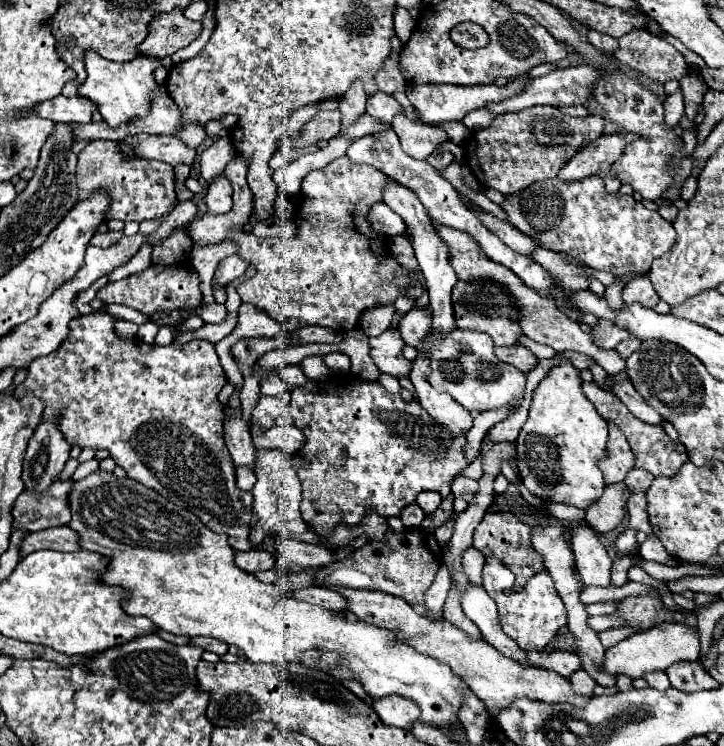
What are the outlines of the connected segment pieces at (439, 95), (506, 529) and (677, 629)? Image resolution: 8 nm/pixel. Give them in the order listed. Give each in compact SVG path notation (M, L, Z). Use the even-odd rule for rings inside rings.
M531 78L515 80L505 86L495 86L495 84L489 84L489 86L453 86L453 84L449 84L449 86L433 86L433 84L411 86L411 88L407 88L407 98L409 98L411 106L417 110L419 122L429 124L429 126L439 126L443 122L459 122L459 120L463 120L463 116L467 112L471 112L475 108L483 108L493 102L511 98L513 94L519 94L529 84L529 80Z
M493 512L493 514L485 514L485 518L481 520L481 524L475 528L473 534L473 546L483 552L485 556L495 556L499 558L513 574L515 574L515 582L517 584L525 584L533 574L543 572L543 558L541 554L537 554L529 542L529 526L519 522L513 514L509 512Z
M663 622L651 630L637 632L623 642L605 650L603 670L611 676L627 674L629 678L641 678L649 672L665 672L673 662L699 660L699 634L681 622Z

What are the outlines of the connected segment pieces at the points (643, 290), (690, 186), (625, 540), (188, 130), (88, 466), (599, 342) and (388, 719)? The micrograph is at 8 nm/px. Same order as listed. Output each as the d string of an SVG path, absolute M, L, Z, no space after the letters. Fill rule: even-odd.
M639 276L639 278L633 278L631 282L625 284L623 302L629 304L629 306L633 302L639 302L645 308L655 308L657 302L659 302L659 296L657 296L651 280L647 276Z
M693 167L691 175L686 180L684 189L680 193L681 198L683 198L686 201L689 201L691 198L693 198L697 189L698 176L699 174L694 170Z
M625 530L617 538L617 550L623 552L623 554L629 554L635 548L635 544L637 544L637 538L635 536L637 536L637 530Z
M185 126L179 134L177 134L189 148L197 148L203 140L205 140L205 128L201 126Z
M95 458L80 463L74 474L72 475L72 479L74 481L81 480L91 474L91 472L97 470L97 468L99 468L99 461Z
M597 320L597 326L591 330L591 340L599 348L615 348L625 338L629 338L629 334L621 330L621 326L617 326L615 322Z
M391 696L391 698L377 698L373 702L375 712L387 726L397 726L403 730L411 730L411 724L419 718L419 710L415 702L409 702L409 698Z

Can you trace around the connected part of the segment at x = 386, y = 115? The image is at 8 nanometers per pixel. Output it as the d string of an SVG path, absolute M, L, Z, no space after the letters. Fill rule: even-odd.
M377 92L377 94L369 96L369 100L367 100L367 112L373 118L379 118L379 120L391 124L395 114L401 114L401 104L393 96L389 96L385 92Z

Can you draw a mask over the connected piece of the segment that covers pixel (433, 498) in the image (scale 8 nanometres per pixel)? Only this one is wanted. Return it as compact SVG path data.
M425 490L417 496L417 504L423 508L425 514L433 514L437 510L437 506L441 504L441 496L439 496L439 492L427 492Z

